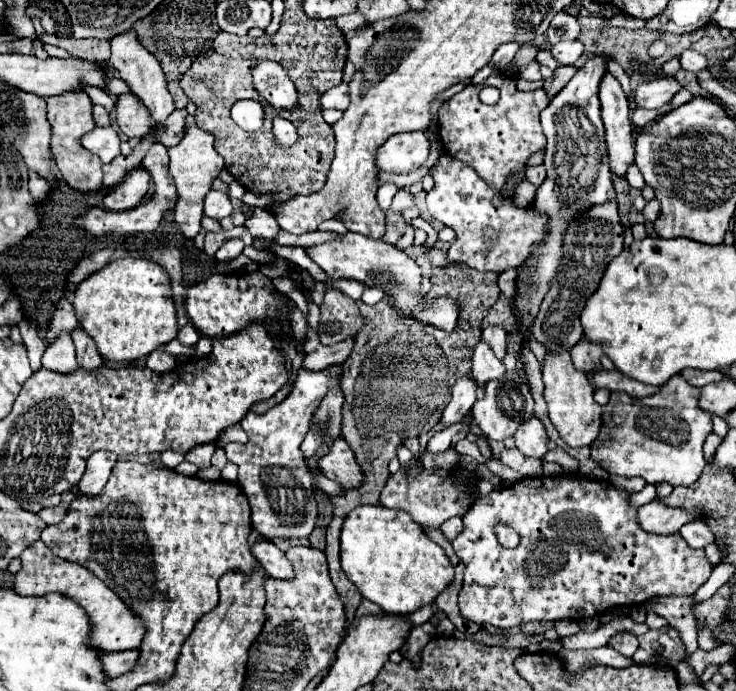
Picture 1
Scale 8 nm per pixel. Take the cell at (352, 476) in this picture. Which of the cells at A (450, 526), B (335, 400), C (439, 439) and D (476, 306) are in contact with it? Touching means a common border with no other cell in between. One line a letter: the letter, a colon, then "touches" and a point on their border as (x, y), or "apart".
A: apart
B: touches (327, 453)
C: apart
D: touches (358, 462)

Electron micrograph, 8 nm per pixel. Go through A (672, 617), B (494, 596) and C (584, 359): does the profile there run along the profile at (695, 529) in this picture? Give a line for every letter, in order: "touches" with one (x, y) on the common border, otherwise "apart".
A: apart
B: touches (688, 543)
C: apart

